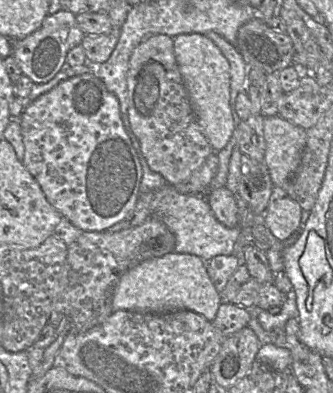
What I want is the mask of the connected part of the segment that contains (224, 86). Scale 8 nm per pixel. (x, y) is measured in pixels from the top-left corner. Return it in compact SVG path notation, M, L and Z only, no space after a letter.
M180 34L174 38L174 53L197 121L214 153L221 151L234 132L230 107L230 65L206 34Z

